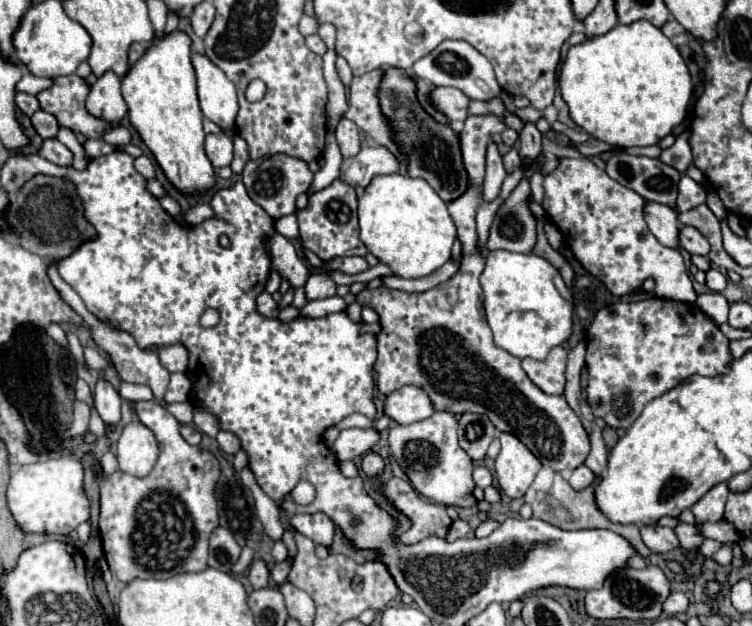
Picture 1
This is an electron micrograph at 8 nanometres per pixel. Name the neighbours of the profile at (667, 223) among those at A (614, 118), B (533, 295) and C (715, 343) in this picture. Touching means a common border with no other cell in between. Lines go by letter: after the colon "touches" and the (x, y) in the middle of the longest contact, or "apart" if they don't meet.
A: apart
B: apart
C: apart

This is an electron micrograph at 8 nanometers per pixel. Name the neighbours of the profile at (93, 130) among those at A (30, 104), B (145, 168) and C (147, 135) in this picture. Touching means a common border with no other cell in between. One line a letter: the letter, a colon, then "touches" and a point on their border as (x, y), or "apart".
A: touches (38, 101)
B: apart
C: apart

